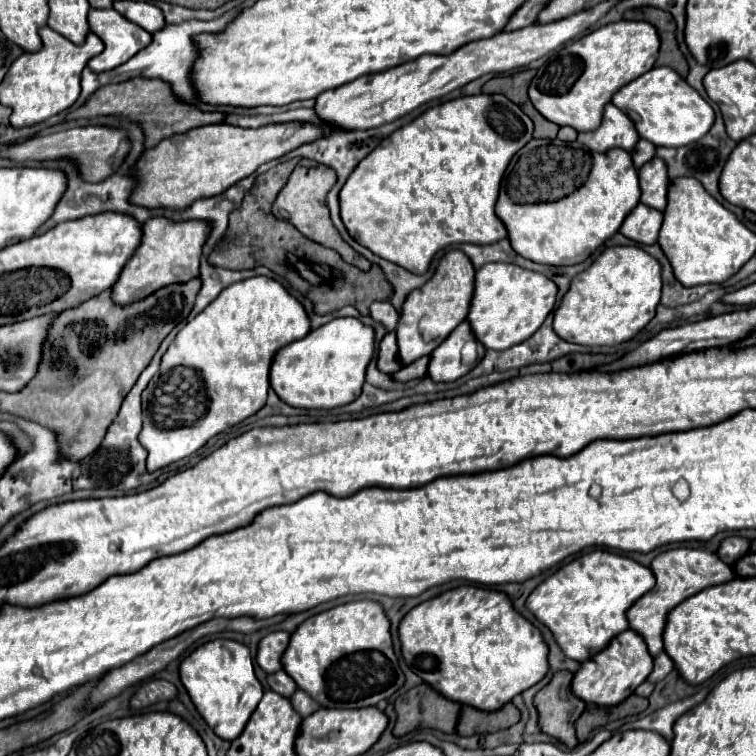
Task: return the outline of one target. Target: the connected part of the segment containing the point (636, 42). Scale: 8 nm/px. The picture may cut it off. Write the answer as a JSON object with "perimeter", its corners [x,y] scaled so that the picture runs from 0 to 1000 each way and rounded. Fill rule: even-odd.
{"perimeter":[[[856,28],[803,30],[769,52],[739,62],[700,110],[705,142],[729,163],[753,165],[763,173],[784,173],[795,165],[798,142],[811,123],[858,94],[872,70],[872,46]]]}

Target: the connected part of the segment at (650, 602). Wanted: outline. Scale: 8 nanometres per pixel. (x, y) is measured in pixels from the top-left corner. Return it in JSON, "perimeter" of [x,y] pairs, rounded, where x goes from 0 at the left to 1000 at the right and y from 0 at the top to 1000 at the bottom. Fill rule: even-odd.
{"perimeter":[[[896,724],[896,726],[877,729],[874,734],[869,734],[864,739],[861,753],[866,758],[869,774],[861,784],[848,790],[832,806],[829,816],[832,816],[835,829],[853,843],[858,864],[869,866],[869,864],[877,861],[877,832],[880,832],[885,808],[890,803],[896,803],[901,795],[906,795],[909,790],[930,782],[938,774],[951,774],[951,771],[962,771],[962,769],[972,766],[972,758],[962,745],[956,745],[951,739],[948,731],[940,731],[940,729],[933,729],[933,726],[914,726],[914,724]]]}

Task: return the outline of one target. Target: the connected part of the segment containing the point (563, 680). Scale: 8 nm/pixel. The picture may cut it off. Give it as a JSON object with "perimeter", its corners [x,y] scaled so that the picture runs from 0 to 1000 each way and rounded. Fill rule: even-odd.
{"perimeter":[[[739,888],[708,919],[708,935],[713,938],[718,964],[724,970],[739,970],[731,975],[745,978],[750,988],[761,988],[766,983],[761,972],[761,954],[774,938],[774,927],[761,922],[755,914],[755,898],[758,890]]]}

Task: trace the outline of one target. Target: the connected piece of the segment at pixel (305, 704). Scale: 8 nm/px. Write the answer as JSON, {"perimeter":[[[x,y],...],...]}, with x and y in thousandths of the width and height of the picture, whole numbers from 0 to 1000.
{"perimeter":[[[393,911],[390,917],[388,917],[388,922],[385,922],[385,933],[388,933],[388,938],[393,938],[393,943],[398,946],[398,948],[406,948],[406,946],[411,946],[411,943],[417,943],[425,933],[419,933],[419,927],[414,927],[403,914],[398,914],[398,911]]]}

